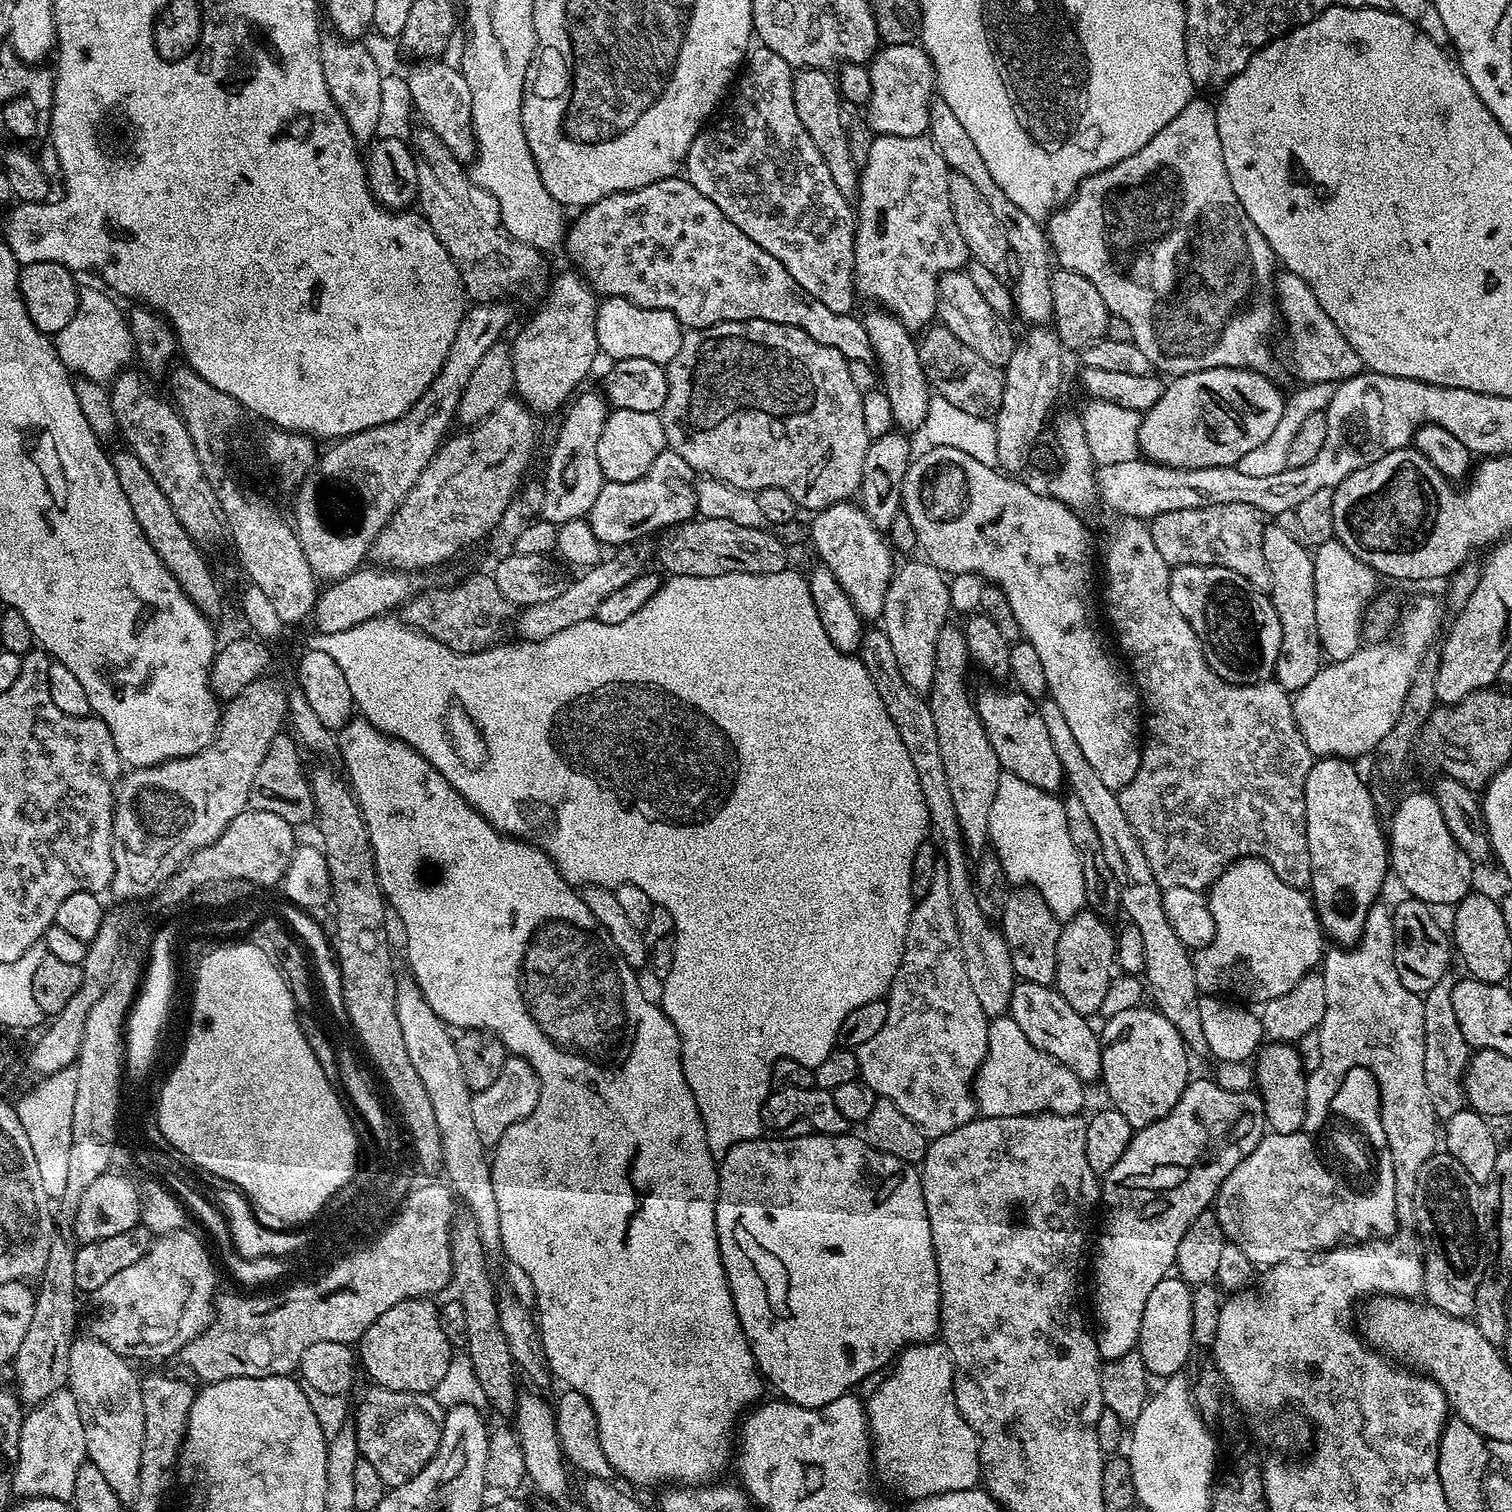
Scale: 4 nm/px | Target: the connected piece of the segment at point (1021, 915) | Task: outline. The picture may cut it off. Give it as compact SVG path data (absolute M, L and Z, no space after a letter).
M1016 886L1005 898L1005 908L999 927L1004 933L1004 941L1010 950L1012 965L1020 980L1051 985L1056 979L1058 962L1058 938L1062 921L1053 914L1044 901L1044 895L1031 886Z

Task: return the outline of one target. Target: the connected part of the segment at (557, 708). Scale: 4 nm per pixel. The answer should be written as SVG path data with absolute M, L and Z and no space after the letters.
M785 570L778 574L766 574L755 576L754 574L722 574L714 578L694 578L693 576L669 575L660 585L660 589L638 610L638 614L630 614L626 622L618 622L618 626L604 624L595 618L586 622L578 622L578 626L569 626L567 630L558 630L545 640L535 642L515 642L516 644L504 644L484 649L483 652L455 652L446 646L442 646L434 638L423 636L414 628L409 628L403 619L388 620L392 618L377 618L367 620L350 630L341 632L321 632L313 635L310 647L314 650L322 650L342 666L342 674L346 674L346 683L350 685L350 694L358 709L359 715L368 720L377 730L391 736L394 740L401 740L403 744L409 744L415 752L421 752L439 772L445 776L453 788L460 791L461 798L477 808L484 815L485 820L492 823L493 828L513 838L527 838L535 842L543 852L552 860L552 865L558 869L561 876L573 886L602 886L615 890L619 884L633 884L639 886L646 894L652 894L653 905L665 907L673 918L674 939L676 949L670 952L670 967L663 977L664 989L658 995L658 1003L664 1009L664 1013L670 1018L674 1030L678 1032L680 1039L680 1061L684 1067L684 1077L694 1094L694 1102L700 1111L700 1120L706 1130L706 1142L712 1155L722 1158L736 1144L747 1140L755 1140L761 1135L762 1125L760 1111L770 1091L770 1077L772 1075L772 1061L785 1056L794 1058L794 1062L802 1062L811 1065L822 1062L826 1054L830 1054L833 1045L838 1038L838 1030L842 1026L846 1014L858 1010L858 1006L866 1006L866 1002L883 1000L888 995L894 978L898 974L898 966L902 962L904 953L904 939L910 922L910 914L914 907L912 891L910 890L910 874L914 854L918 854L918 846L929 835L930 825L927 807L924 804L922 790L919 788L918 773L910 762L909 751L902 742L898 729L891 721L890 715L883 708L882 698L878 696L874 683L866 666L855 655L840 652L826 638L826 630L818 618L818 610L810 598L808 581L803 575Z

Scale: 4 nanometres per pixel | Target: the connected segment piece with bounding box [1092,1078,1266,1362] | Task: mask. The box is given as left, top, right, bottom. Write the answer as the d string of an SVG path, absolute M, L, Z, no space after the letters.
M1212 1078L1189 1079L1182 1098L1174 1102L1174 1110L1133 1135L1126 1154L1118 1158L1118 1166L1102 1180L1102 1204L1108 1207L1108 1225L1100 1236L1096 1261L1092 1264L1092 1308L1096 1311L1097 1328L1094 1335L1101 1361L1122 1358L1122 1354L1139 1345L1146 1298L1150 1298L1154 1286L1173 1271L1182 1234L1190 1230L1198 1214L1213 1207L1216 1193L1230 1170L1249 1156L1265 1135L1264 1099L1259 1091L1230 1094L1230 1090L1222 1090Z

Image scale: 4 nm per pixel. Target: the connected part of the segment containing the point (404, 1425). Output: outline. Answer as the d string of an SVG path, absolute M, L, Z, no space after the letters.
M379 1386L369 1389L354 1408L356 1441L362 1459L378 1470L384 1485L397 1488L410 1482L436 1457L442 1424L420 1405L421 1397L415 1392L395 1392Z

